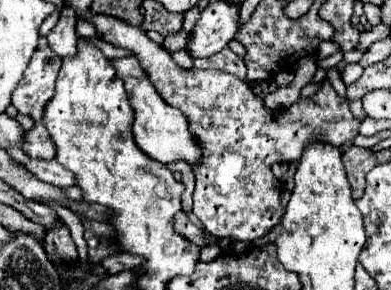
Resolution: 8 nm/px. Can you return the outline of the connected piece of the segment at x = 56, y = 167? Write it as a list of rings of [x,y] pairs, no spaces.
[[[31,161],[27,169],[31,169],[31,173],[35,173],[41,181],[57,185],[61,189],[75,185],[75,175],[67,171],[63,165],[59,165],[57,161]]]

